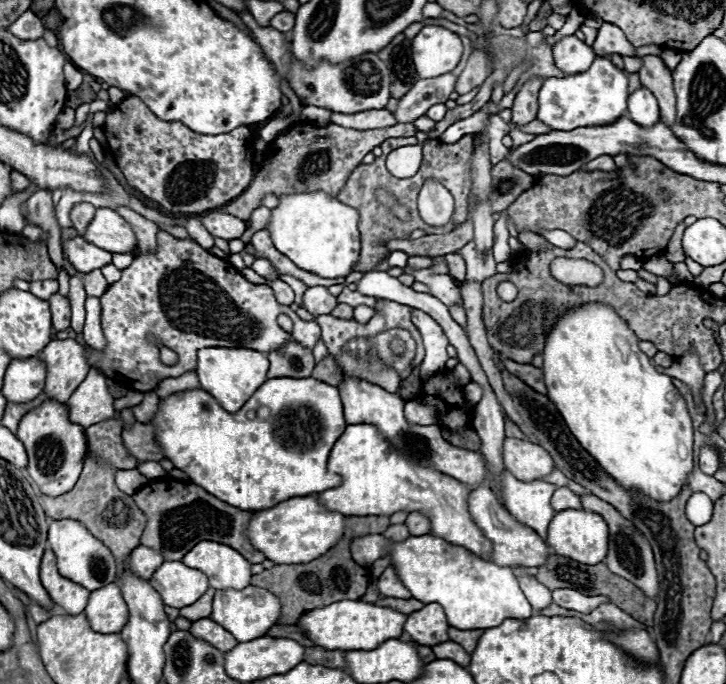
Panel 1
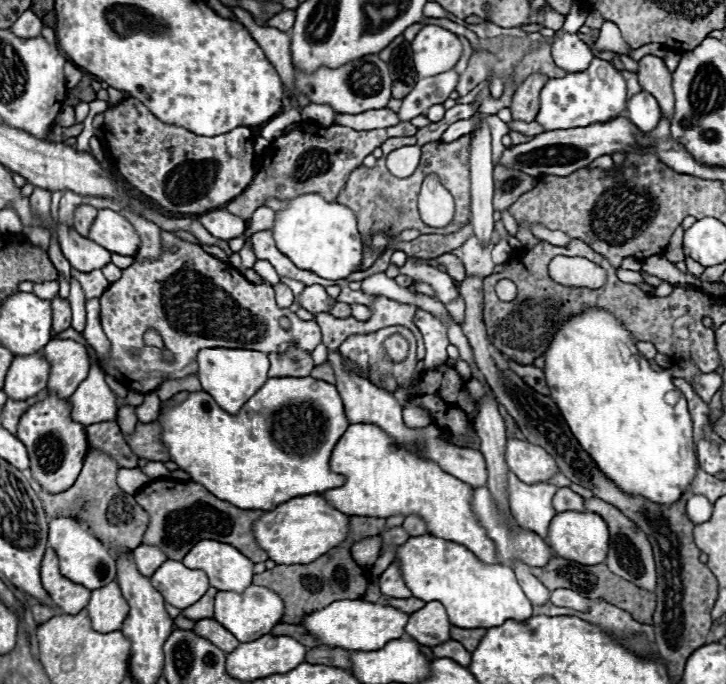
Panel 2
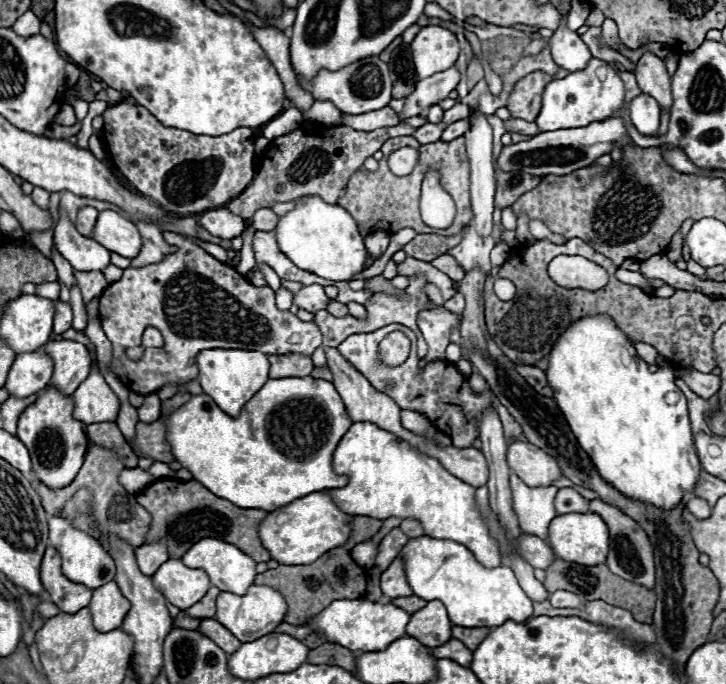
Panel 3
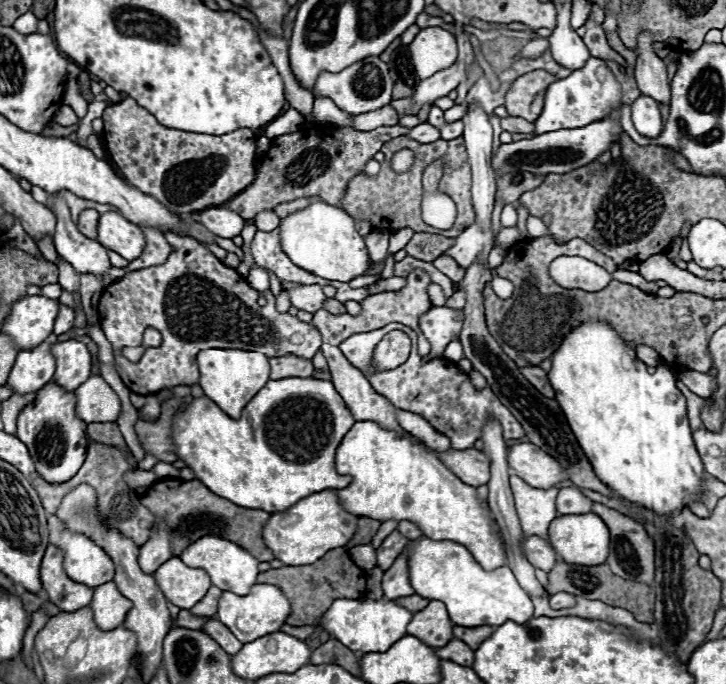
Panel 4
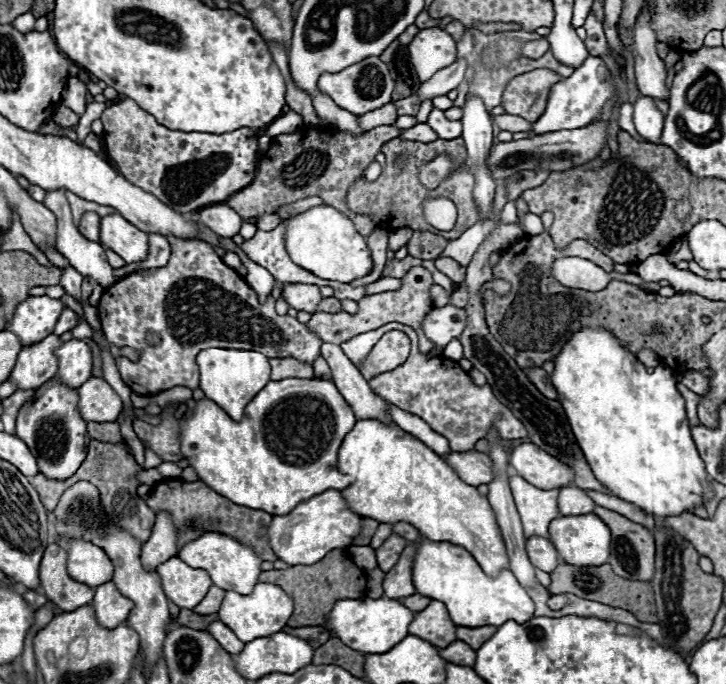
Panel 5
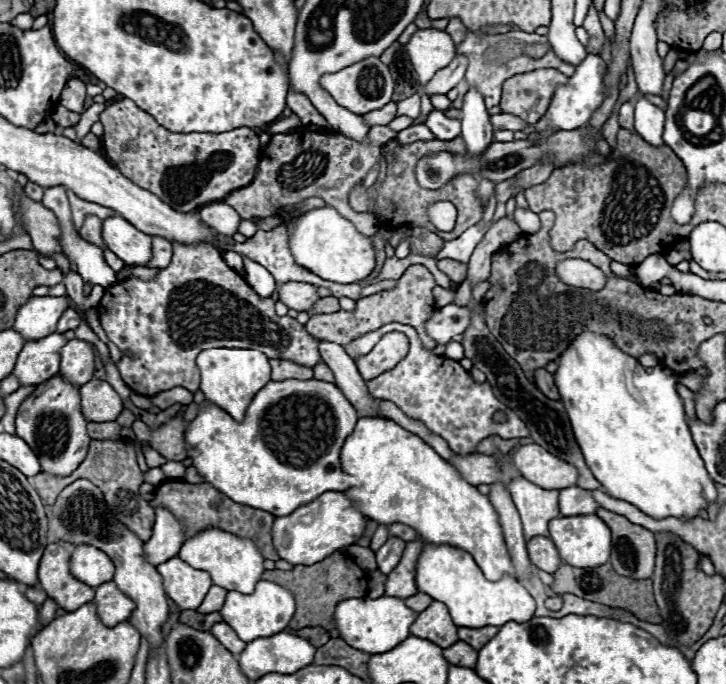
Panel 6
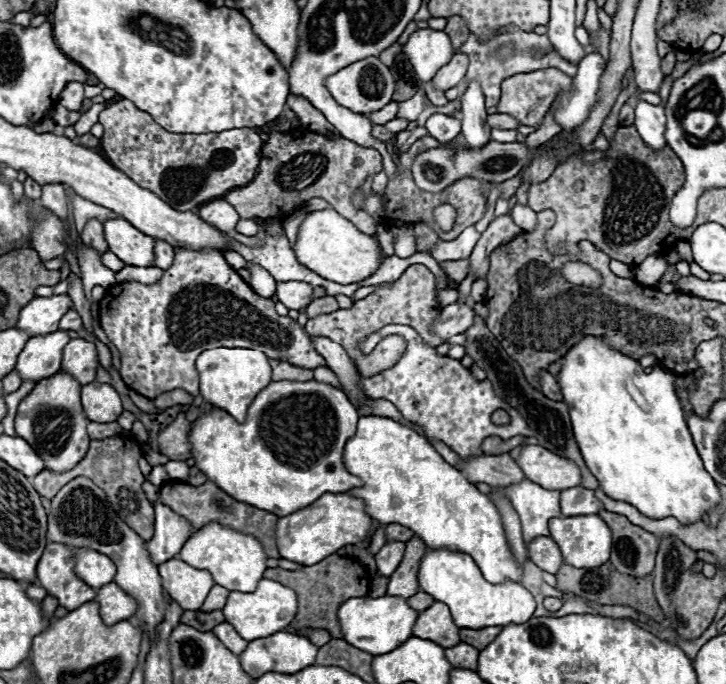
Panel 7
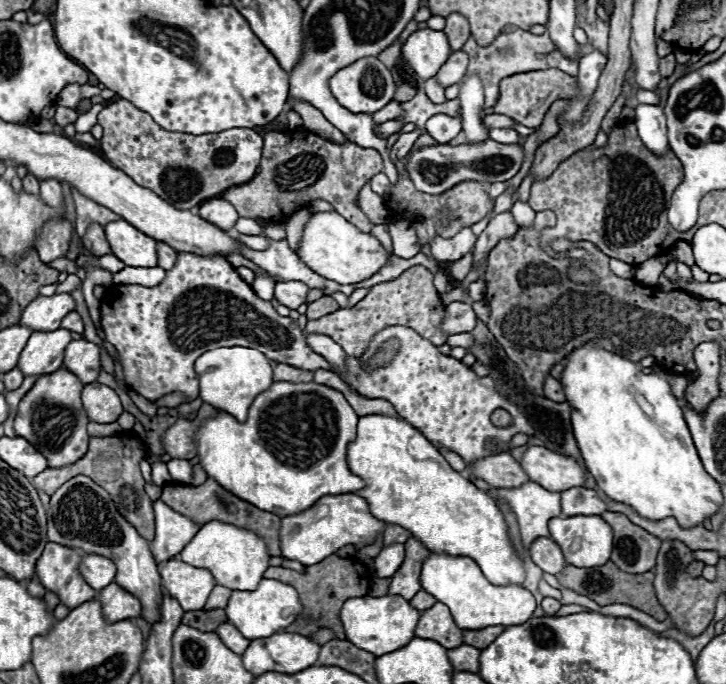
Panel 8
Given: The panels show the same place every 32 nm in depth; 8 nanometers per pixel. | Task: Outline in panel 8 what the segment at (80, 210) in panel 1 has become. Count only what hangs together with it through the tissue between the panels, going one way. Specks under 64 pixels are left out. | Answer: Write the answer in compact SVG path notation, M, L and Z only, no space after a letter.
M92 224L88 230L86 230L86 236L84 236L84 248L88 252L92 252L94 256L106 256L106 254L112 254L110 250L110 244L106 240L106 234L104 234L104 228L100 224Z

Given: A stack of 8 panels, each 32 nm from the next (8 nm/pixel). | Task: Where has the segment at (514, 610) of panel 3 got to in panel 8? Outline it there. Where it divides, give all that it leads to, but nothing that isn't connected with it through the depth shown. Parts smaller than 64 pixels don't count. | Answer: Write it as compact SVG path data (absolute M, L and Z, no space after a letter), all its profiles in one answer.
M430 554L422 566L422 590L432 594L438 602L446 604L462 630L468 628L488 628L492 624L524 624L532 618L536 610L534 596L522 586L496 586L486 580L482 570L474 560L466 556L448 556L448 554Z

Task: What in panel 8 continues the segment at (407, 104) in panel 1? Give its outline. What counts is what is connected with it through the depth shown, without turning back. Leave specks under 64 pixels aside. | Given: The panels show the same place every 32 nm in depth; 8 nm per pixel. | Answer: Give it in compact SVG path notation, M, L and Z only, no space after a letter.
M458 50L458 52L452 52L450 54L450 58L446 60L446 64L438 70L438 82L444 86L444 88L448 88L448 86L452 86L452 84L458 84L458 82L462 82L462 78L466 76L466 68L468 68L468 56L462 52L462 50Z

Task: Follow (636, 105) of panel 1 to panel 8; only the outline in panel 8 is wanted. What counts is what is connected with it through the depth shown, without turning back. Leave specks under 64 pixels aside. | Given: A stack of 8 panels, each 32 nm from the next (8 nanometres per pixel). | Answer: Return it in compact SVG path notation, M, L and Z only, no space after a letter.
M638 104L636 106L636 126L642 142L646 148L656 154L664 156L668 152L668 136L666 136L666 120L660 106Z

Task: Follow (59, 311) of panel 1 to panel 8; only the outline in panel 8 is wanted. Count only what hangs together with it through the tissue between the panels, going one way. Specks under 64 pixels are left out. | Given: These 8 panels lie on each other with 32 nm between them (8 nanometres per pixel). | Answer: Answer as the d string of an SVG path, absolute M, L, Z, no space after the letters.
M70 312L70 314L62 320L62 328L68 328L70 332L82 334L82 332L84 332L84 324L82 324L80 314L78 314L78 312Z

